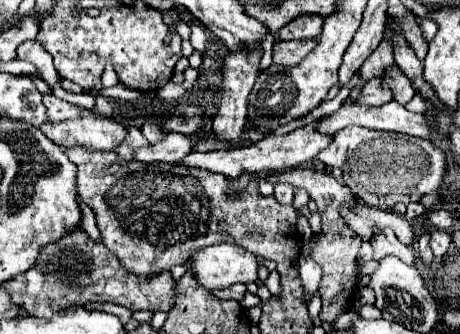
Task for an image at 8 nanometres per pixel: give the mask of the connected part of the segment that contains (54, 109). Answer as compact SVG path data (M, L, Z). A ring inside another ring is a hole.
M44 94L42 100L44 100L44 106L48 108L48 120L50 122L62 122L62 120L78 116L74 104L68 104L68 102L52 96L52 94Z

